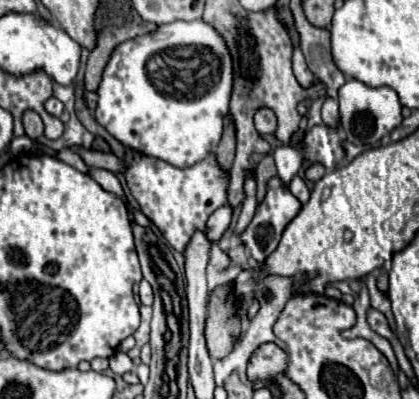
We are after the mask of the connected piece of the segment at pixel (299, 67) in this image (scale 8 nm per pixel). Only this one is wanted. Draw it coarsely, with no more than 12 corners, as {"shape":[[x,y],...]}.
{"shape":[[299,46],[293,50],[292,68],[300,85],[308,88],[314,77]]}

